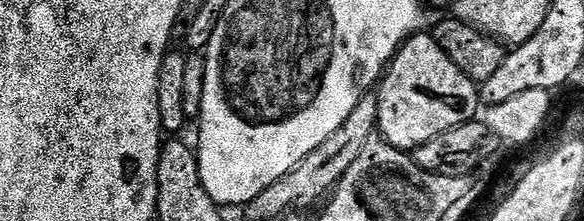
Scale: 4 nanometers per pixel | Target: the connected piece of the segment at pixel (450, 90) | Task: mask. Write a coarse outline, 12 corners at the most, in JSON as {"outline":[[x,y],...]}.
{"outline":[[434,35],[399,48],[378,132],[417,150],[471,123],[479,85]]}

